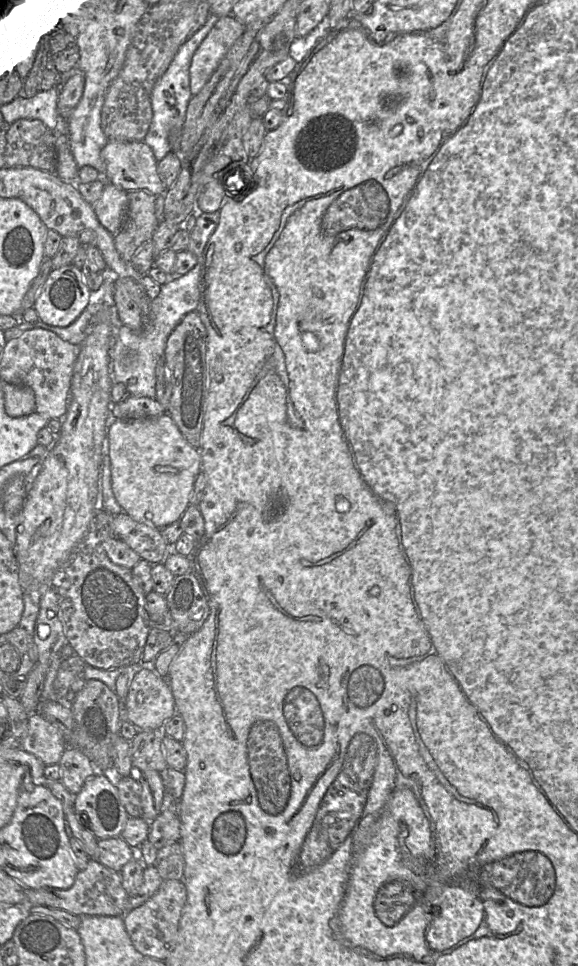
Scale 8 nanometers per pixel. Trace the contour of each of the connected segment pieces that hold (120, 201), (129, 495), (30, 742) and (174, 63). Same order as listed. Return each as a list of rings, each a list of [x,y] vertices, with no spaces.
[[[107,182],[101,197],[93,204],[100,223],[116,234],[122,227],[128,211],[128,193],[124,189]]]
[[[168,413],[153,418],[111,419],[107,429],[114,496],[134,520],[162,529],[182,517],[201,471],[199,449],[185,439]]]
[[[40,713],[29,716],[27,733],[20,743],[23,750],[36,756],[44,765],[58,764],[68,746],[59,728]]]
[[[210,14],[204,24],[179,47],[168,68],[156,81],[151,94],[152,120],[144,142],[152,149],[157,162],[171,151],[169,135],[173,128],[182,128],[189,100],[193,96],[190,90],[190,65],[194,52],[207,36],[220,17]]]

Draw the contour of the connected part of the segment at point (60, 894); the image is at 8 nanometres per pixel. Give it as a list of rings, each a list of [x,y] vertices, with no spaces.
[[[89,859],[85,869],[76,874],[73,885],[68,889],[43,887],[26,889],[26,899],[30,905],[42,905],[65,910],[77,916],[121,916],[128,910],[128,894],[122,885],[122,878],[116,872],[96,859]]]

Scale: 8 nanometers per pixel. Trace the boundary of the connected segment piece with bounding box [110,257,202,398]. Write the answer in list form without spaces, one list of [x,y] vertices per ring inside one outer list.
[[[199,257],[198,263],[186,274],[170,276],[169,280],[161,285],[159,295],[150,300],[140,331],[134,331],[121,323],[114,327],[110,348],[111,374],[113,381],[123,383],[130,395],[156,398],[156,366],[160,360],[164,360],[166,342],[173,329],[186,314],[198,311],[201,271],[202,263]]]

